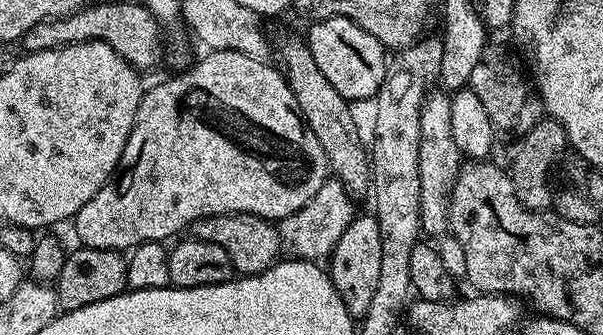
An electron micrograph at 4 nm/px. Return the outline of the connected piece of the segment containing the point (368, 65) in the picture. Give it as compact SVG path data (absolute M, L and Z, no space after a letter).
M345 17L320 19L312 22L305 32L307 47L313 53L313 61L317 61L317 69L325 73L325 81L341 93L348 101L355 99L374 100L379 87L386 76L389 62L388 52L379 44L377 37L365 33L361 25L349 21Z

